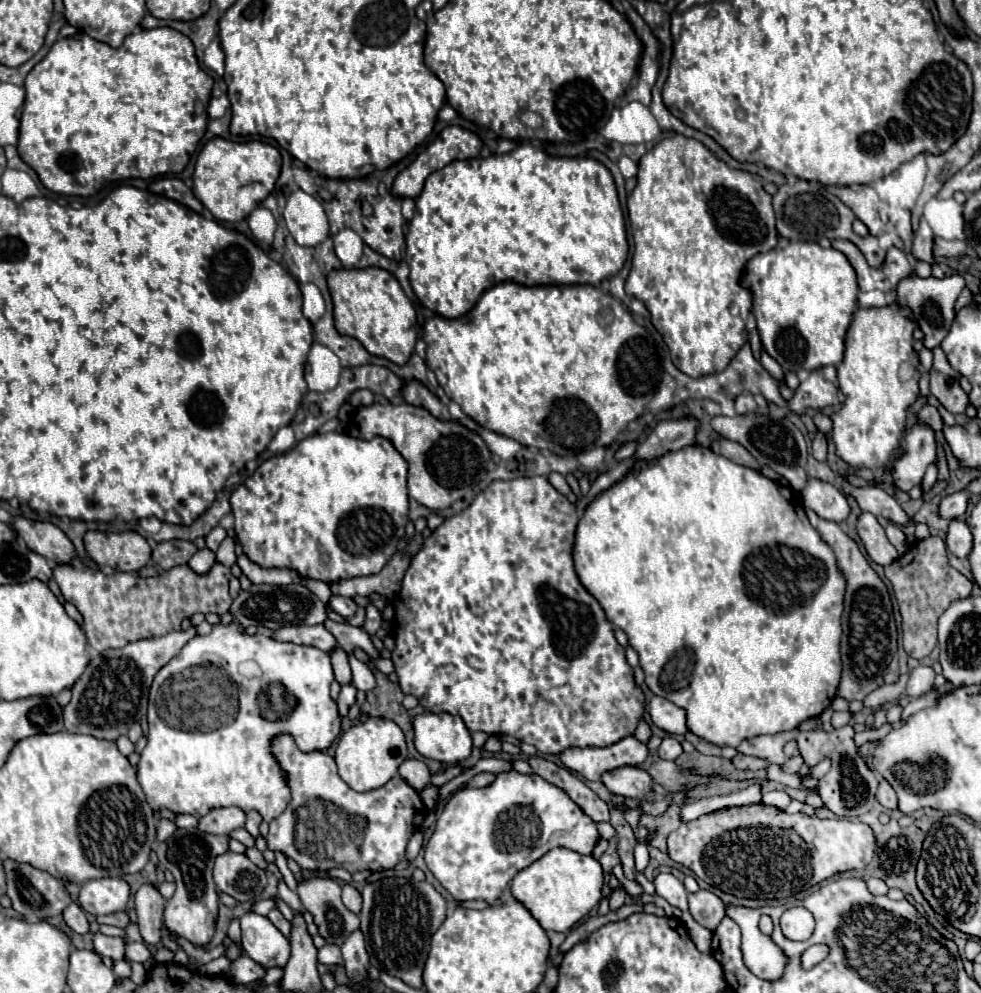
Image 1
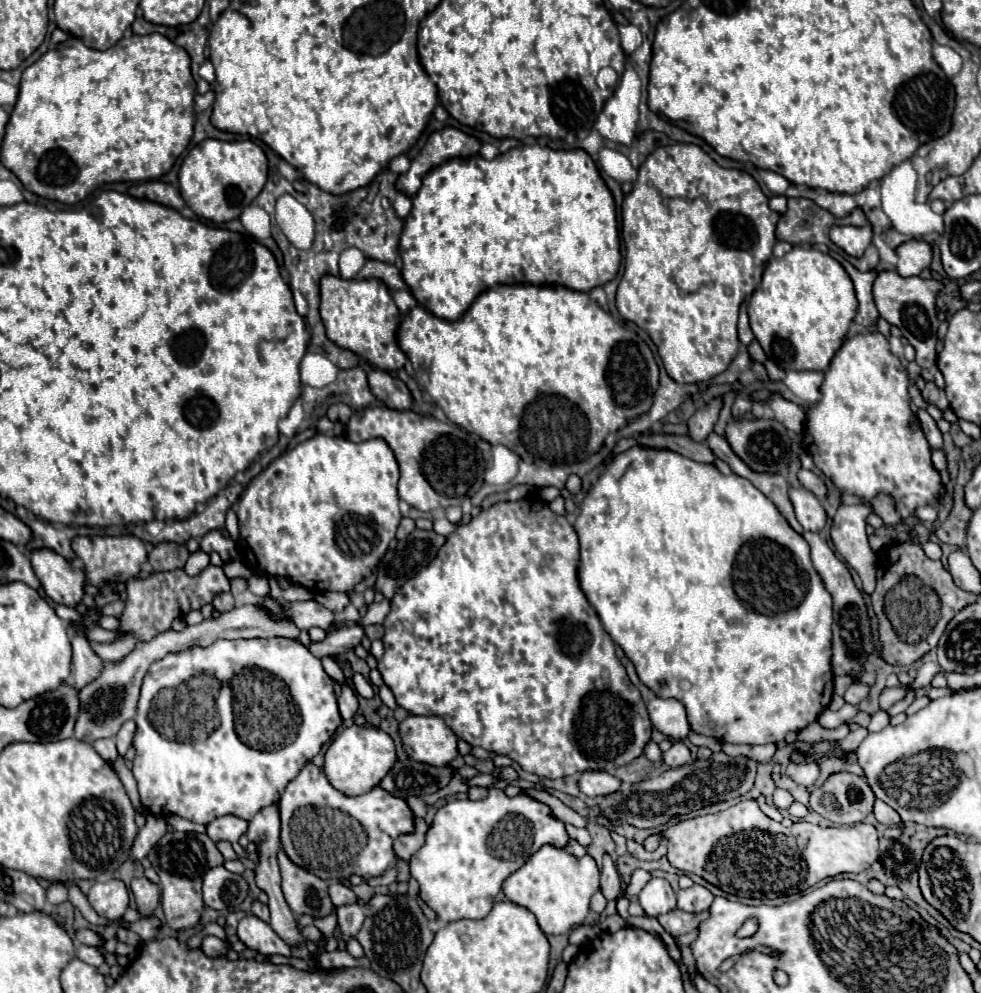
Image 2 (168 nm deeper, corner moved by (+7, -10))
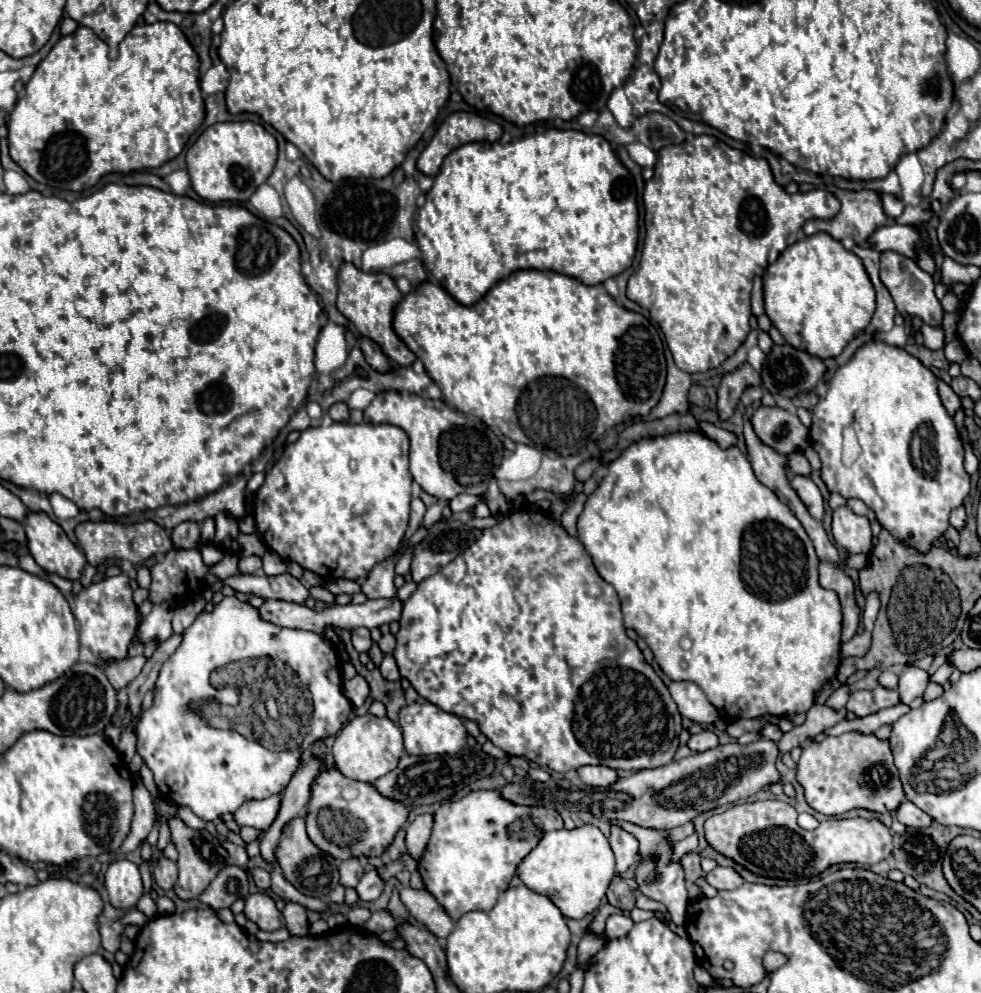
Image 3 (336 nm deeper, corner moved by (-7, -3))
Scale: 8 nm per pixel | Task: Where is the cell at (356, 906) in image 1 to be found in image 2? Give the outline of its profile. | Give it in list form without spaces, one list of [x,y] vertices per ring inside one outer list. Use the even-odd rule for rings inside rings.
[[[336,881],[336,883],[330,885],[330,899],[332,899],[334,907],[340,907],[344,903],[354,903],[356,895],[354,895],[354,891],[348,885]]]

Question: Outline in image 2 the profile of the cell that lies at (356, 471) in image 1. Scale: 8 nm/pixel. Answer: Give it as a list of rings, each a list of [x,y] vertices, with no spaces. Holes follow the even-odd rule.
[[[318,433],[274,459],[268,469],[248,483],[236,511],[240,523],[238,547],[246,563],[258,573],[286,577],[308,591],[348,593],[372,573],[396,535],[402,519],[396,483],[398,463],[384,439],[352,443],[344,437]]]

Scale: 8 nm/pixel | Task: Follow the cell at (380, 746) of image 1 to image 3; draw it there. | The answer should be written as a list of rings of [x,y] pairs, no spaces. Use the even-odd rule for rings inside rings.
[[[372,714],[358,716],[350,720],[340,734],[334,740],[332,746],[332,756],[336,762],[336,768],[352,780],[360,782],[374,782],[386,772],[394,770],[398,766],[400,756],[404,754],[404,740],[402,740],[402,730],[390,720],[390,718],[378,718]]]

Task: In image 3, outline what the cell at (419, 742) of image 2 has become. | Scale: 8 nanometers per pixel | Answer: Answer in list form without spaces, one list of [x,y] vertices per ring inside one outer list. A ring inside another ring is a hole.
[[[416,702],[410,706],[404,706],[400,710],[400,728],[404,732],[404,746],[408,754],[450,754],[454,756],[456,752],[460,752],[466,744],[468,732],[462,724],[462,720],[456,714],[444,712],[438,706],[430,704],[430,702]]]

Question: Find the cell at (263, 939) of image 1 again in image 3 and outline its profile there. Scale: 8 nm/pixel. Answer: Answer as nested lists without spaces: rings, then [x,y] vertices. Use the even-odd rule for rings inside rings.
[[[250,894],[246,898],[246,908],[244,908],[244,916],[248,920],[252,920],[260,930],[280,930],[284,926],[284,918],[278,912],[274,900],[266,894]]]

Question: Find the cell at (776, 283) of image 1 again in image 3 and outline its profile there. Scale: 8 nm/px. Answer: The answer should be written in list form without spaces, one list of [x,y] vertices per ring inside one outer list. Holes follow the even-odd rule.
[[[816,232],[788,246],[780,258],[770,268],[766,268],[764,304],[766,316],[790,346],[804,350],[820,360],[828,360],[836,358],[846,348],[846,344],[868,326],[876,308],[876,294],[870,278],[866,276],[866,270],[862,268],[862,260],[858,260],[858,256],[846,250],[838,240],[826,236],[826,232]]]

